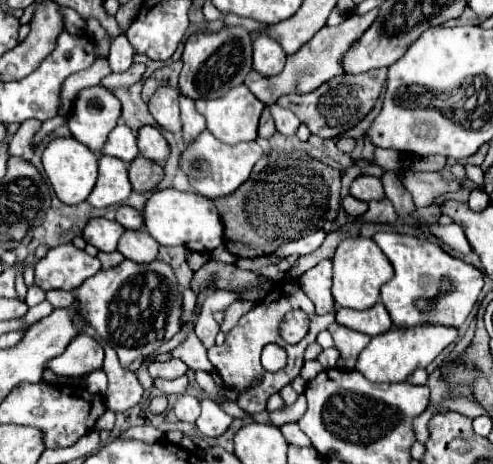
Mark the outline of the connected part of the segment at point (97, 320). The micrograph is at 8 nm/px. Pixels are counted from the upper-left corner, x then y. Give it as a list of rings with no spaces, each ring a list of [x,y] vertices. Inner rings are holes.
[[[124,260],[116,268],[102,270],[82,282],[82,286],[74,290],[74,294],[84,320],[100,334],[100,338],[116,348],[120,366],[124,370],[128,370],[128,366],[136,358],[148,356],[150,352],[158,350],[180,330],[182,324],[178,280],[172,268],[160,260],[154,260],[150,264]]]

